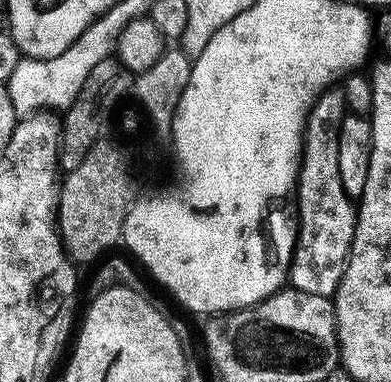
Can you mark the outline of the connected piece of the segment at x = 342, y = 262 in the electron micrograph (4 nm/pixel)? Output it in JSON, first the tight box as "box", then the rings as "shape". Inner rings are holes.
{"box":[288,89,358,296],"shape":[[[327,89],[319,95],[310,108],[310,114],[306,116],[296,192],[298,242],[294,244],[288,276],[289,286],[295,291],[333,296],[350,259],[350,246],[358,224],[358,209],[355,200],[346,193],[338,164],[338,130],[347,111],[343,92]]]}

